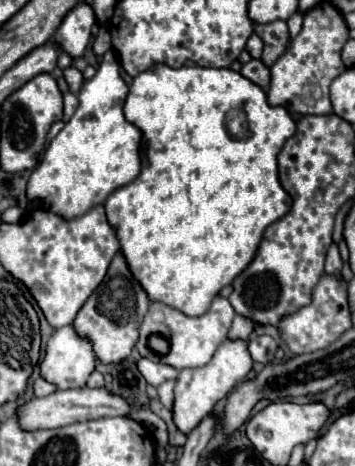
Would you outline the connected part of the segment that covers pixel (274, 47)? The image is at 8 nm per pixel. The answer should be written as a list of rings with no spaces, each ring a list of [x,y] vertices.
[[[276,20],[276,22],[270,22],[270,24],[256,24],[254,32],[264,42],[264,52],[262,52],[260,60],[264,62],[264,66],[270,68],[286,52],[286,46],[290,42],[286,22]]]

